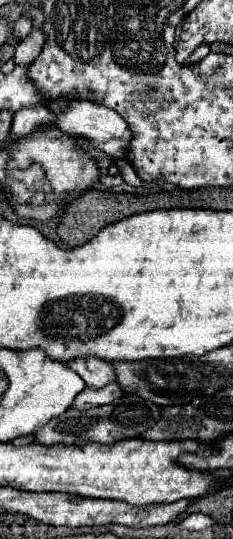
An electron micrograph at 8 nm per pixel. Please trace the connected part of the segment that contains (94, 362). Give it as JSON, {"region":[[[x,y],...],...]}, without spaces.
{"region":[[[79,356],[67,362],[67,366],[77,372],[87,386],[91,388],[101,388],[107,382],[115,380],[113,370],[109,368],[109,364],[103,358],[93,358],[93,356]]]}

